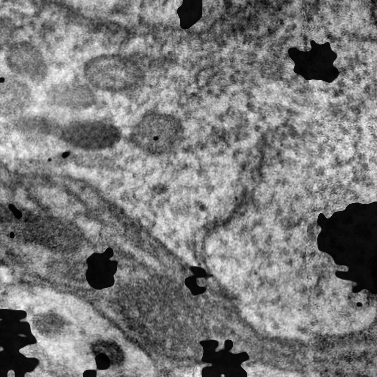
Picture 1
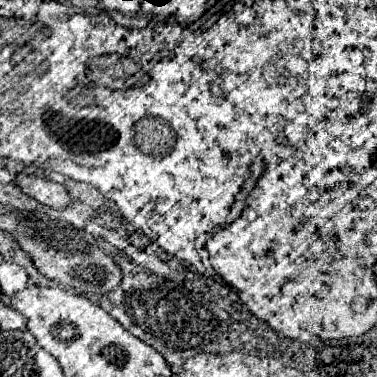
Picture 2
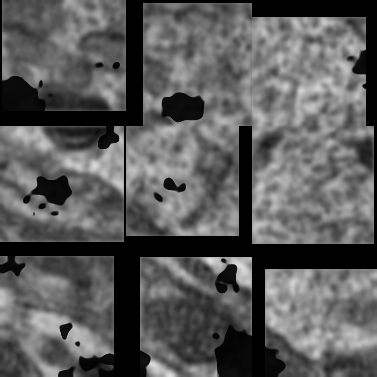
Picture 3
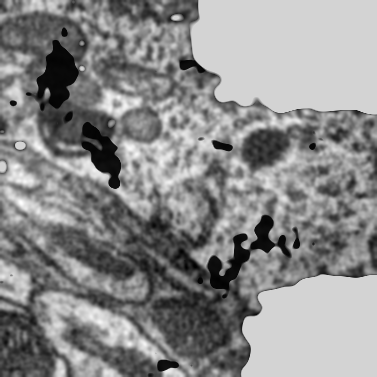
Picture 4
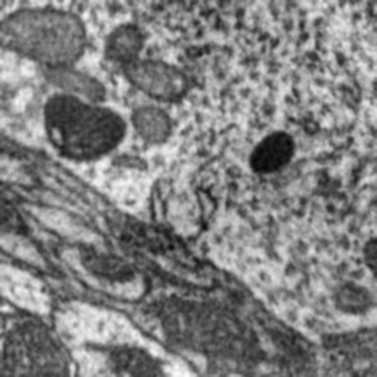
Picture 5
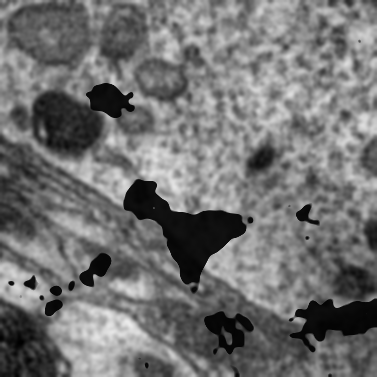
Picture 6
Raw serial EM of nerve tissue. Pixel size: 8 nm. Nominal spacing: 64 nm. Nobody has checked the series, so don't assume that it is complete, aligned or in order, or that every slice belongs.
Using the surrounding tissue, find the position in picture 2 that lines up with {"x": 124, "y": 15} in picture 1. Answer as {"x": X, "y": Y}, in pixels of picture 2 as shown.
{"x": 121, "y": 12}

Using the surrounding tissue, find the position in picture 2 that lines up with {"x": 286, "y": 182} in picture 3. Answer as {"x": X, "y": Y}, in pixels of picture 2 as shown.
{"x": 295, "y": 185}

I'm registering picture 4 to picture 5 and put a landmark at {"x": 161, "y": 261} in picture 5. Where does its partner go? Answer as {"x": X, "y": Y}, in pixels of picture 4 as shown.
{"x": 169, "y": 262}

